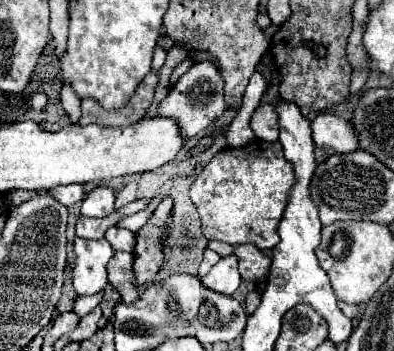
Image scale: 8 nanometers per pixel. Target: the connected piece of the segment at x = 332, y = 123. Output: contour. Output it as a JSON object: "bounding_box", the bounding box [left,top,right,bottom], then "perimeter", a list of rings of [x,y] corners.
{"bounding_box":[311,112,357,156],"perimeter":[[[321,112],[311,122],[311,130],[313,130],[315,146],[321,148],[327,156],[353,152],[357,148],[357,140],[355,140],[353,128],[349,126],[347,120],[335,116],[335,114]]]}

